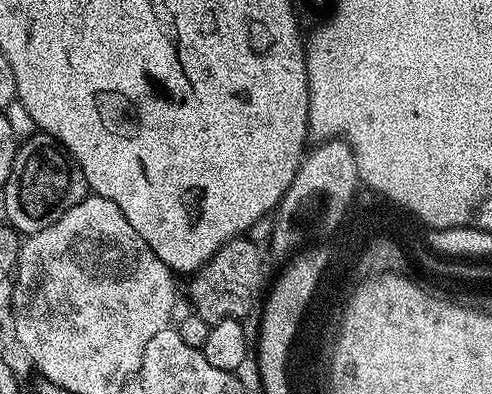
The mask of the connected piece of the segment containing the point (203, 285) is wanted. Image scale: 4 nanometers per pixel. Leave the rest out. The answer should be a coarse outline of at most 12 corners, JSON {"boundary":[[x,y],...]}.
{"boundary":[[248,238],[227,240],[189,279],[209,326],[244,318],[266,288]]}

